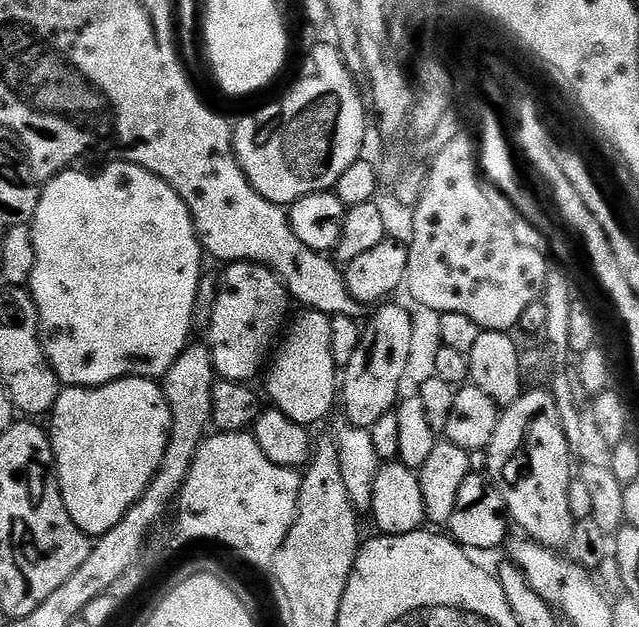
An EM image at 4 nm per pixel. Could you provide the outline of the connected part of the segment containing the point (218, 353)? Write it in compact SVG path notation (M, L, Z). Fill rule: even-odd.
M237 261L225 269L228 270L219 278L217 301L214 303L212 325L206 330L206 341L211 348L212 365L219 380L252 383L259 373L261 376L270 350L285 328L284 316L288 313L290 298L283 281L264 265Z

